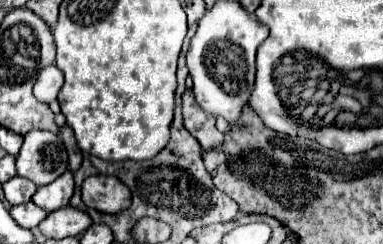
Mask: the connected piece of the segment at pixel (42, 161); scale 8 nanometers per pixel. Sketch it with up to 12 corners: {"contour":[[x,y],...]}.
{"contour":[[56,134],[24,136],[18,176],[44,186],[64,174],[68,154]]}

